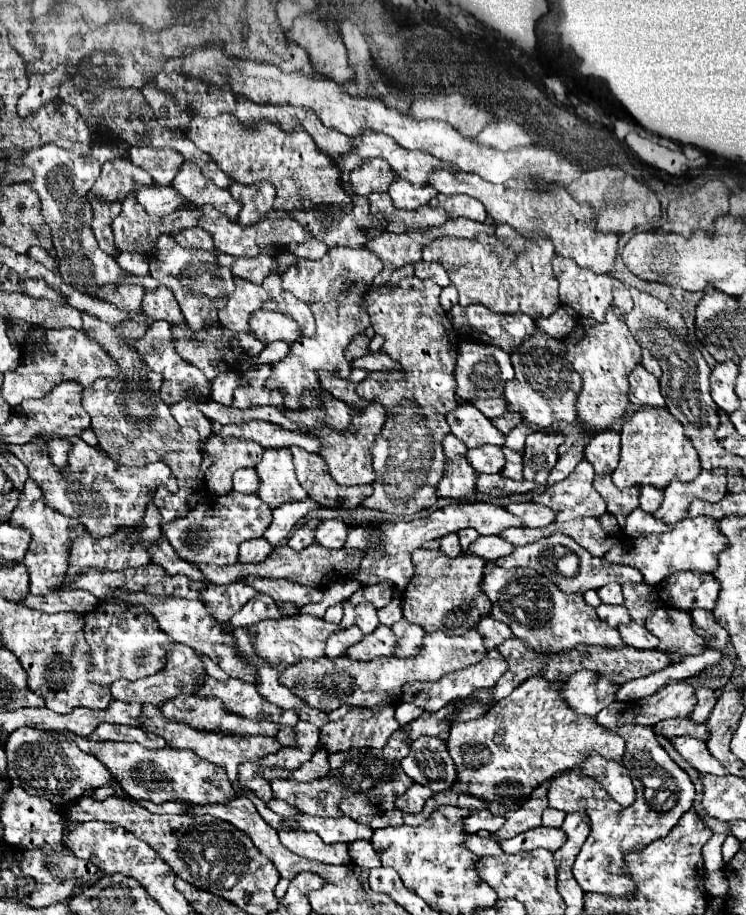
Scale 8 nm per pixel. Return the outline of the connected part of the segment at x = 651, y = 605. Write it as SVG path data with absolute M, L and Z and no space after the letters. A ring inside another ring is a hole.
M627 583L623 585L625 595L625 607L629 609L635 623L645 625L647 617L657 609L659 605L659 593L655 593L655 587L647 583Z

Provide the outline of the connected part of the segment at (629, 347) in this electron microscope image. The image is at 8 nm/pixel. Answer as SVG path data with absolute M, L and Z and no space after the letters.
M613 311L607 313L603 323L579 319L573 333L565 339L565 345L565 359L583 379L583 387L577 399L577 415L583 421L583 427L593 427L599 431L609 429L609 425L623 417L629 405L629 373L639 365L641 347L633 339L627 325Z

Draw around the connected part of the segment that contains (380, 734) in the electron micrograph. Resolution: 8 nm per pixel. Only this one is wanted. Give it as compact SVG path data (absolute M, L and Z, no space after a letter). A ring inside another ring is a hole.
M343 705L341 709L329 715L329 721L321 727L321 743L329 753L347 751L353 747L365 749L383 749L389 737L399 729L395 719L395 705L375 705L373 709L359 709L351 705Z

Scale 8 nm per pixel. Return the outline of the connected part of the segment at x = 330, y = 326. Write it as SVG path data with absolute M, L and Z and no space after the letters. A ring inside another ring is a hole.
M331 247L321 261L307 261L307 259L299 259L297 265L291 265L291 269L287 269L285 273L281 273L281 283L283 283L283 291L293 293L299 301L307 303L313 311L315 317L315 325L317 331L313 337L299 337L299 341L295 341L289 349L289 355L277 363L271 365L271 379L267 379L266 387L268 389L283 389L285 391L285 409L299 409L299 397L305 389L315 389L315 385L319 385L319 375L317 371L329 371L335 377L349 377L351 373L351 365L345 361L343 351L347 347L347 343L351 341L351 337L355 337L355 333L363 333L369 327L369 315L367 311L361 309L361 301L363 301L363 293L365 289L371 287L375 275L381 271L381 261L379 257L375 257L375 253L371 253L369 249L351 249L351 247Z

